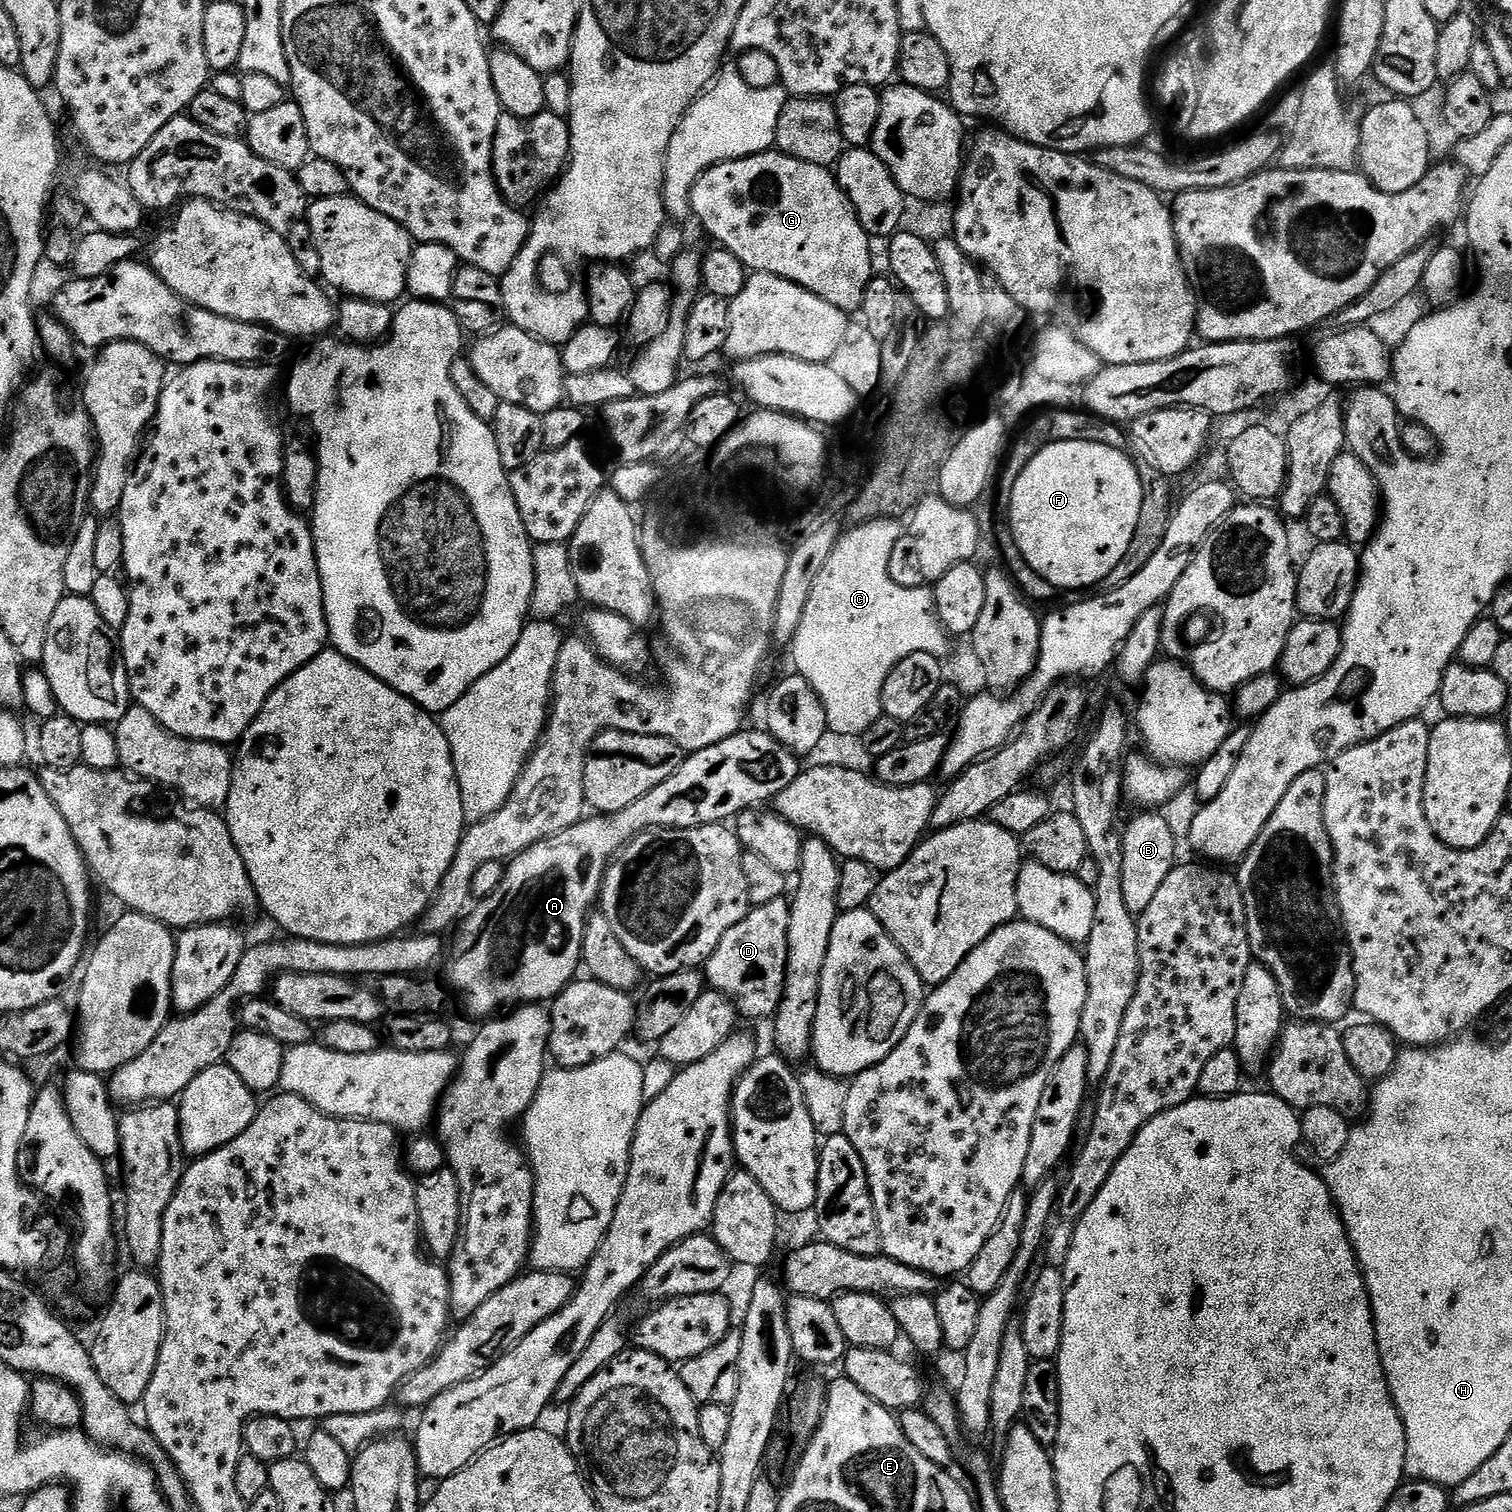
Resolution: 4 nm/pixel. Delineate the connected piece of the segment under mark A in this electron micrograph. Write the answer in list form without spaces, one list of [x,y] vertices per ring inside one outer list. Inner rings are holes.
[[[741,730],[735,736],[708,746],[706,750],[685,755],[682,766],[674,775],[666,778],[662,786],[650,790],[650,794],[638,798],[638,802],[626,806],[626,810],[589,815],[579,824],[530,846],[522,854],[507,861],[498,890],[479,901],[465,915],[455,933],[456,949],[450,952],[448,980],[453,990],[464,999],[464,1008],[470,1015],[484,1022],[499,1017],[513,1006],[543,1005],[555,1000],[577,979],[576,971],[581,971],[584,958],[584,927],[597,907],[608,865],[617,859],[618,854],[623,853],[620,851],[636,835],[637,839],[645,830],[697,828],[731,821],[742,812],[767,805],[764,804],[767,800],[768,803],[775,801],[776,796],[782,794],[786,786],[790,786],[790,782],[799,778],[802,771],[801,757],[783,748],[767,731],[748,731]]]

